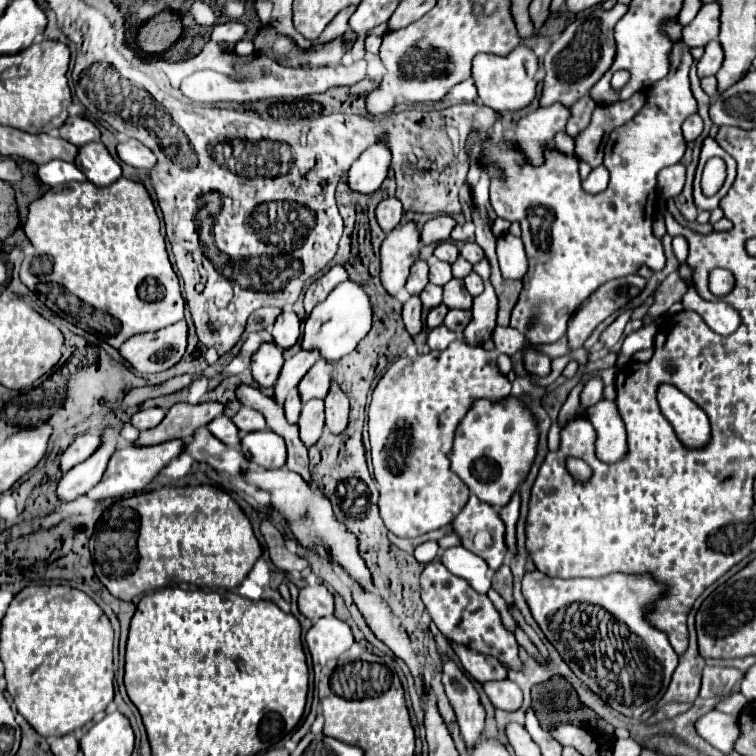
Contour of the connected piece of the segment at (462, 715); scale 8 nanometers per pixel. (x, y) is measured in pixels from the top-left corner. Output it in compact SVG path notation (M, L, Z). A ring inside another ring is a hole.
M443 656L443 686L445 694L457 714L457 724L461 728L461 738L467 746L467 752L483 738L485 710L479 702L479 694L469 682L469 678L447 658Z

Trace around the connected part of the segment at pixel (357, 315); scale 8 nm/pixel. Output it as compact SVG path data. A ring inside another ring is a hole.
M341 282L321 304L313 308L305 320L305 334L301 338L303 350L317 350L323 360L339 362L355 350L359 340L371 330L371 304L365 290L353 282Z

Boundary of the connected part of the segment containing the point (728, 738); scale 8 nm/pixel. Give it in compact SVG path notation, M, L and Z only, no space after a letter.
M713 710L697 720L697 732L717 750L731 754L735 750L735 742L740 736L740 729L734 717Z

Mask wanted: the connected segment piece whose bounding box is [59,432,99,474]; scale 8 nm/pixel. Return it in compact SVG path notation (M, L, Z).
M85 432L77 436L61 454L59 454L59 470L65 474L75 464L87 460L99 444L99 432Z

